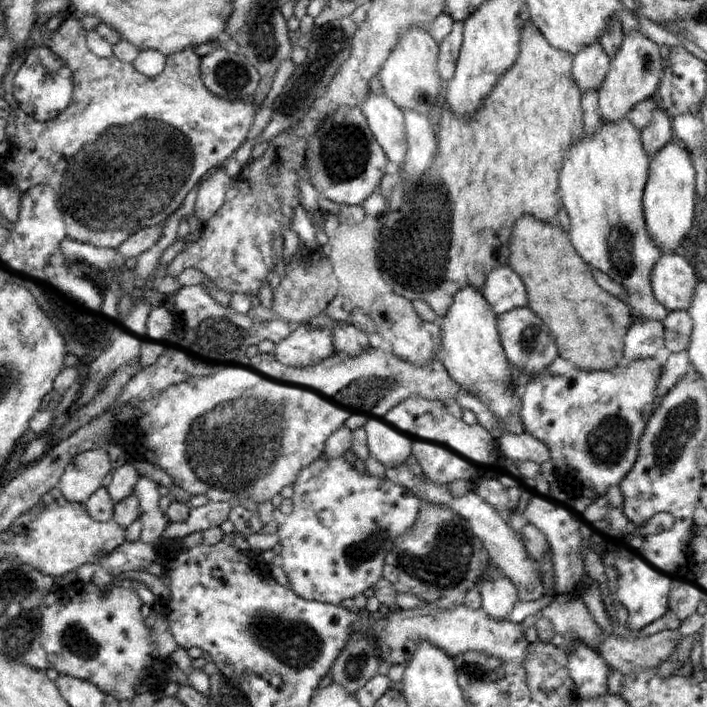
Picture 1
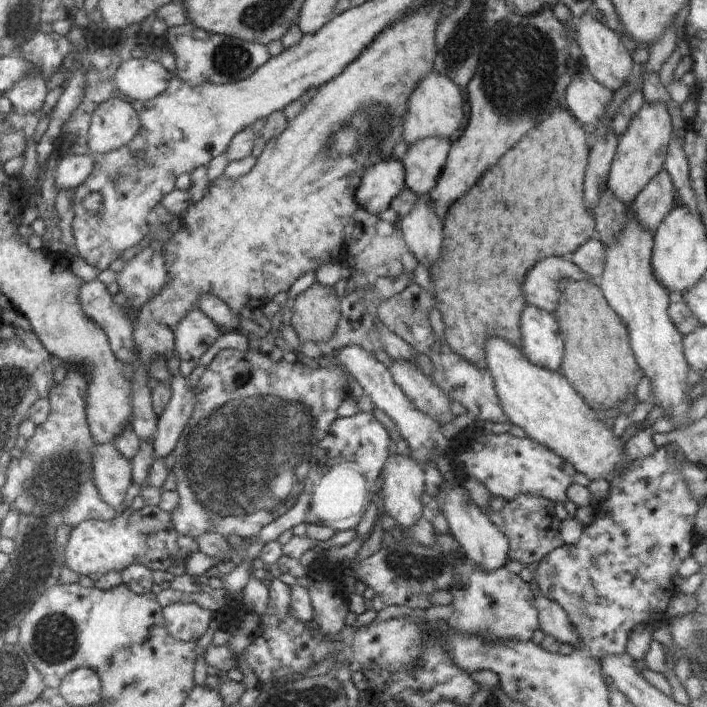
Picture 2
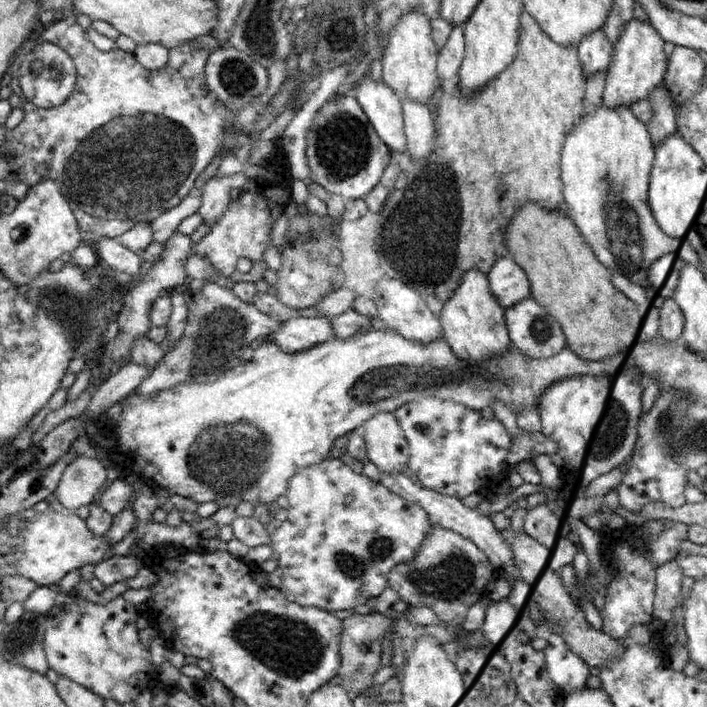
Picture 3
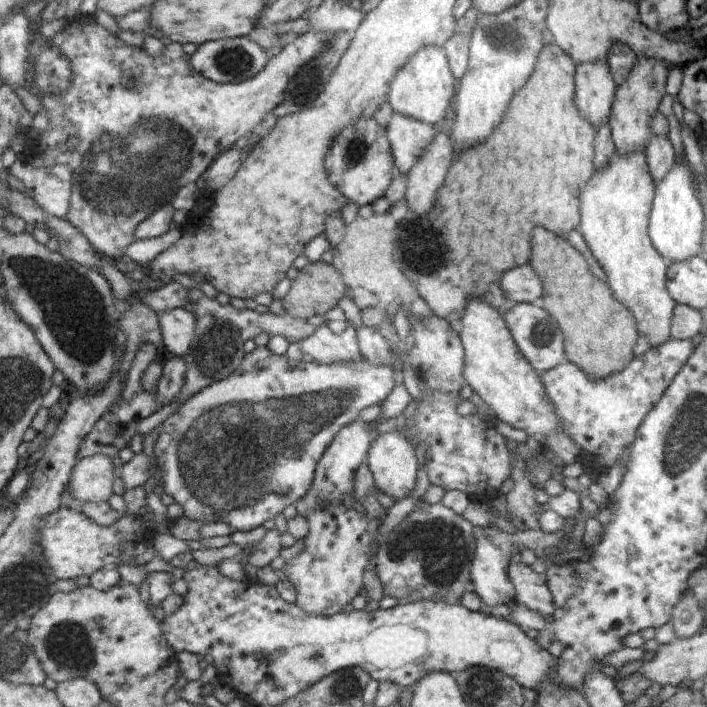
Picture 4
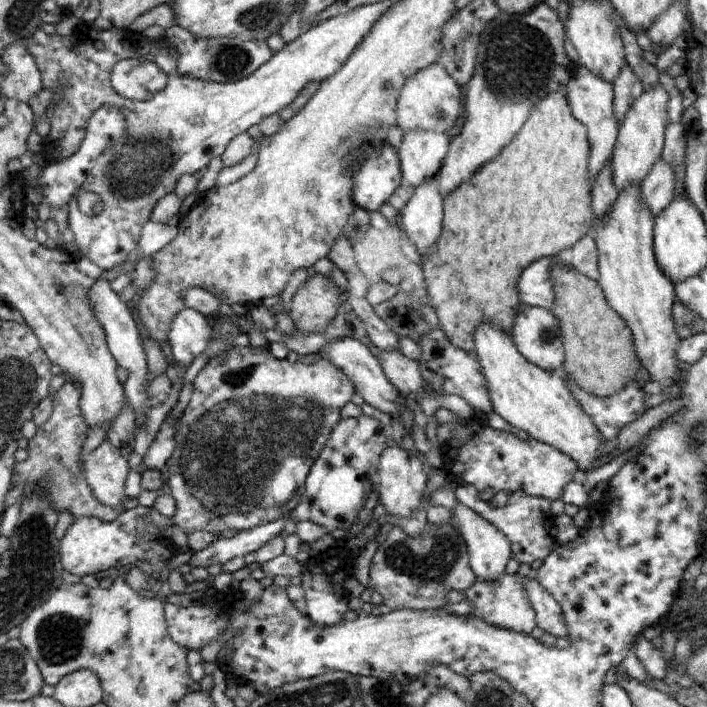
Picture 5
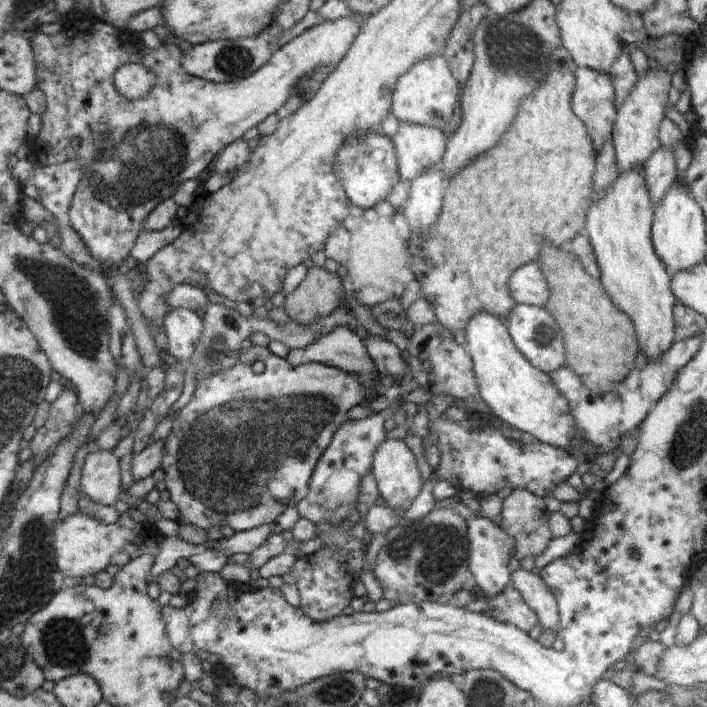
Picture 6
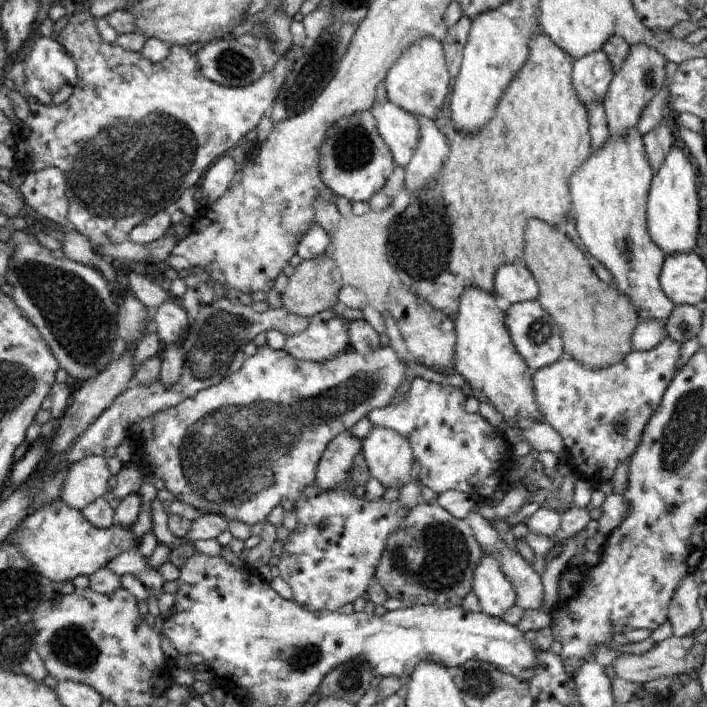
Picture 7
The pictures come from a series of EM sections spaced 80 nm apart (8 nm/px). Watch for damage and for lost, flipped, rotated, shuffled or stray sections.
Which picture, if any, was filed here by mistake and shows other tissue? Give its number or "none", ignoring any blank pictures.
none

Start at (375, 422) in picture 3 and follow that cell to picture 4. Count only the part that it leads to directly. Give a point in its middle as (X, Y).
(394, 467)

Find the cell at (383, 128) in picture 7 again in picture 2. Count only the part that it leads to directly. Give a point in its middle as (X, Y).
(425, 162)

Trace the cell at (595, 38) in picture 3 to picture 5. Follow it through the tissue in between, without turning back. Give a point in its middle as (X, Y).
(591, 100)

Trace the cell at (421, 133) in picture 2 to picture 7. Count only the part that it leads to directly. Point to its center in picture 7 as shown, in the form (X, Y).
(419, 83)

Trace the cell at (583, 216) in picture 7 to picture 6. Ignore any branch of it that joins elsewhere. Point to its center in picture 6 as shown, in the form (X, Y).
(620, 227)

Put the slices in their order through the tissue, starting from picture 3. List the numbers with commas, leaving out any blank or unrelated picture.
3, 1, 7, 4, 6, 5, 2

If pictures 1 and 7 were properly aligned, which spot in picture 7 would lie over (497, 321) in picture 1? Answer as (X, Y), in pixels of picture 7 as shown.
(501, 311)

